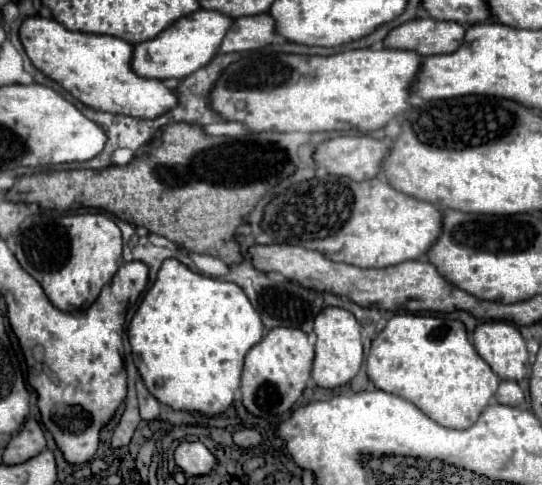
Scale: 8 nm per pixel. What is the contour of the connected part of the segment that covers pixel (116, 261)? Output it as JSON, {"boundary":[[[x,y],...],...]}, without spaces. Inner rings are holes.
{"boundary":[[[42,212],[22,222],[16,240],[16,258],[20,266],[40,282],[56,308],[64,312],[86,310],[120,266],[122,234],[106,214]]]}

